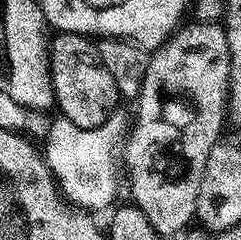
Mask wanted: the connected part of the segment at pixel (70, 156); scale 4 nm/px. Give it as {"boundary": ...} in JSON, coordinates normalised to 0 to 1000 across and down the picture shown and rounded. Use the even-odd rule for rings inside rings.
{"boundary":[[[481,467],[402,533],[320,533],[278,492],[232,488],[232,508],[195,542],[195,596],[170,608],[170,638],[212,729],[228,742],[228,771],[299,863],[344,883],[465,871],[461,838],[485,821],[485,792],[461,775],[461,754],[485,742],[477,713],[477,621],[498,621],[519,554],[535,533],[535,492]]]}

